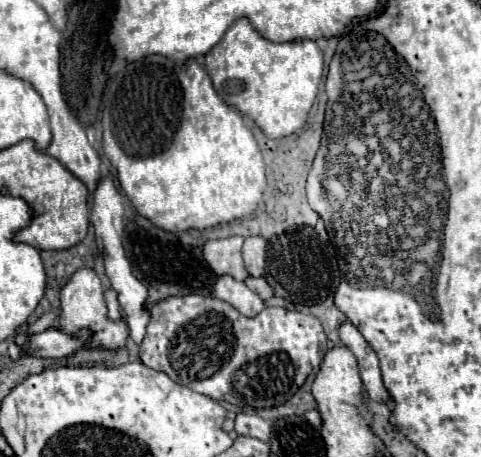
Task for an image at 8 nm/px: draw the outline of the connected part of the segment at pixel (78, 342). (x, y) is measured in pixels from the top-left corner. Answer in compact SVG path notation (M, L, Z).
M50 328L40 334L32 334L30 344L24 354L26 356L32 354L32 356L40 356L40 358L64 358L64 356L70 356L70 354L82 350L88 338L90 338L90 332L86 332L86 330L82 330L78 336L70 338L56 328Z

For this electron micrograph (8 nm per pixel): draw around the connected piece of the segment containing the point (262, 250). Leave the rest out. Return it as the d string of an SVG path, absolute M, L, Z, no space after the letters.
M248 236L244 242L244 262L250 276L262 276L266 264L266 240L262 236Z

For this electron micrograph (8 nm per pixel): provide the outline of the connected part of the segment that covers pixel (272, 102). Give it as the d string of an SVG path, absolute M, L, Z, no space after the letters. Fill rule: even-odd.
M248 18L234 20L224 38L206 54L206 72L218 96L252 118L268 138L290 136L304 126L318 94L322 68L322 50L314 40L276 44L260 36Z

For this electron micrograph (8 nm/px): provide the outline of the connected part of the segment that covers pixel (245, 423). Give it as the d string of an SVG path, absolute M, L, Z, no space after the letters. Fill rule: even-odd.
M238 414L236 416L236 432L242 434L242 436L252 436L252 438L258 438L258 440L268 440L270 436L270 422L260 418L258 414Z

